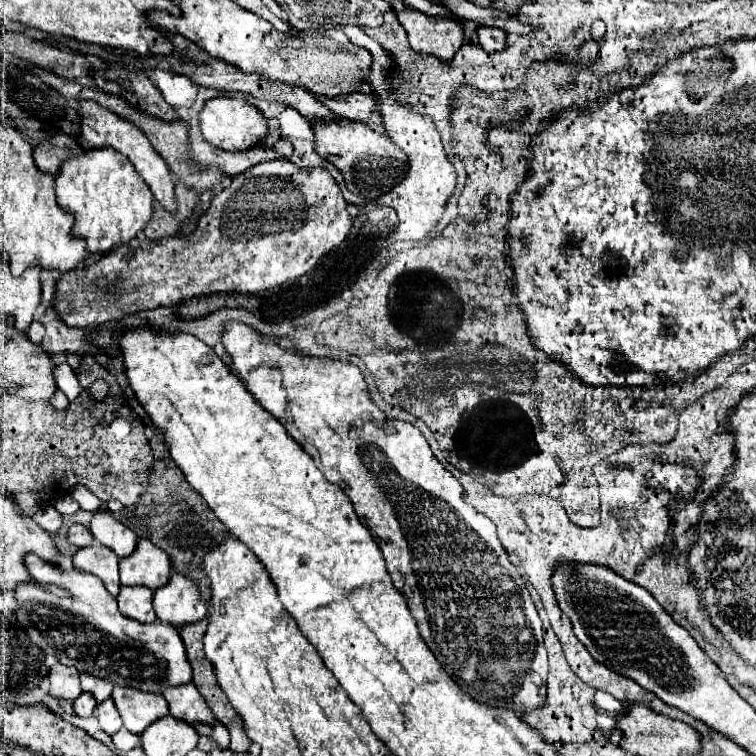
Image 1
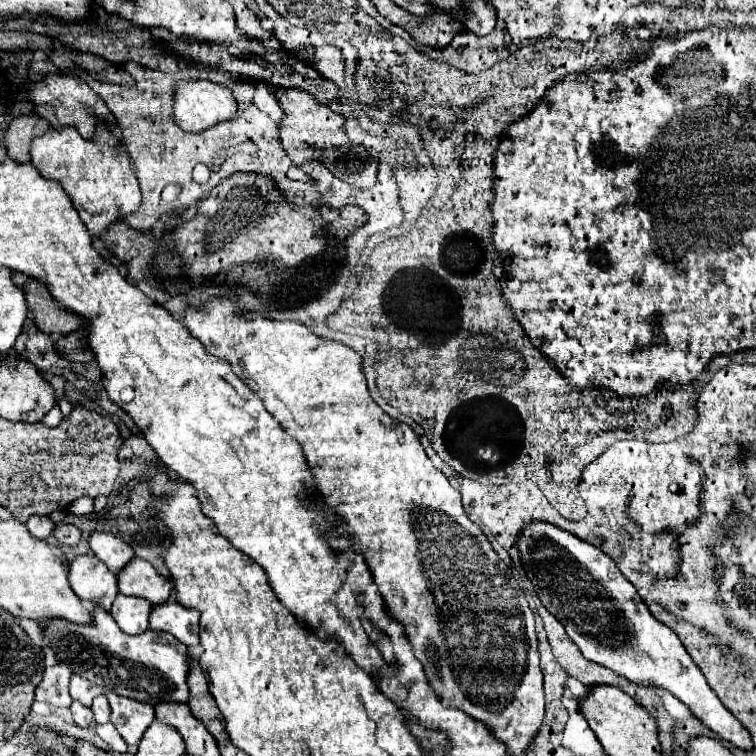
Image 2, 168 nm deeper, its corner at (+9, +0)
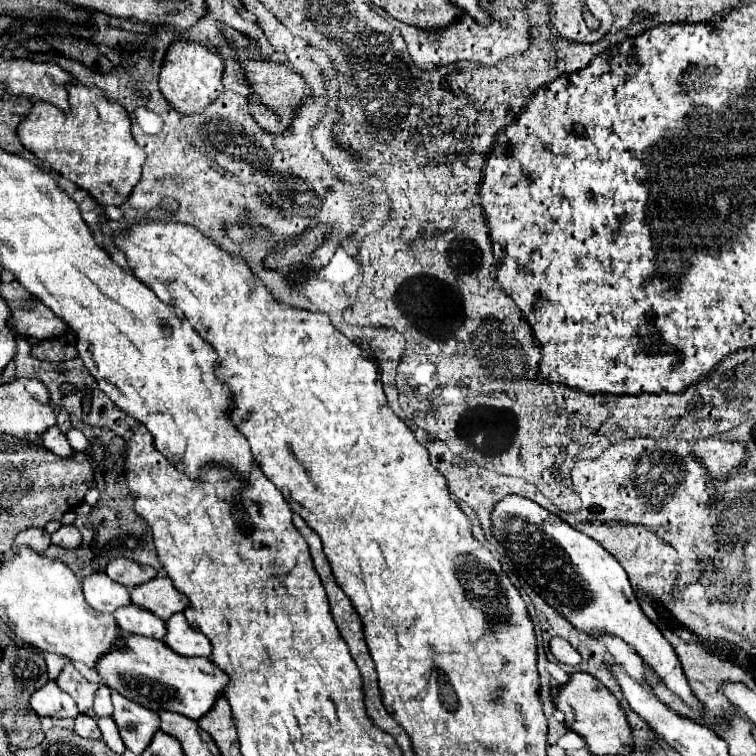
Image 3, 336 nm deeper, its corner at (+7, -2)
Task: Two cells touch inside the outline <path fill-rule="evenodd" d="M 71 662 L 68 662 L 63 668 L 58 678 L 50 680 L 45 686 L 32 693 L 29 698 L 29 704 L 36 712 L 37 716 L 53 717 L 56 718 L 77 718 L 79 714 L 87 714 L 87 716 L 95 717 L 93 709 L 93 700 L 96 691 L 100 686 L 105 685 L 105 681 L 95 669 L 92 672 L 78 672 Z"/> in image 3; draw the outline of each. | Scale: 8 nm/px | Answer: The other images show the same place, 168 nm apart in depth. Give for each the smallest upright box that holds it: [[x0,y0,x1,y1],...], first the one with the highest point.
[[55,662,106,717],[29,680,78,718]]

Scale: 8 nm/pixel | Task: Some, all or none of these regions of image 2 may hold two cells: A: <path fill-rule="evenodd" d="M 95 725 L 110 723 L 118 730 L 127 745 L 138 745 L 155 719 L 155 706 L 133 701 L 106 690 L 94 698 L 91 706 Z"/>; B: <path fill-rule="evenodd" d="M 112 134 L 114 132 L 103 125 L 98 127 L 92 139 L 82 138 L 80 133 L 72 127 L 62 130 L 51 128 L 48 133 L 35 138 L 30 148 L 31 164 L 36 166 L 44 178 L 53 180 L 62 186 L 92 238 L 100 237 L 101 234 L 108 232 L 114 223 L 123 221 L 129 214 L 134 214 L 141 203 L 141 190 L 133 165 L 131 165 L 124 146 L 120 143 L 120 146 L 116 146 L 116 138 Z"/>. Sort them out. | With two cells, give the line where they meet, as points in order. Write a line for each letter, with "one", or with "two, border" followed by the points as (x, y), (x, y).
A: two, border (105, 693), (105, 698), (110, 708), (109, 720)
B: one

